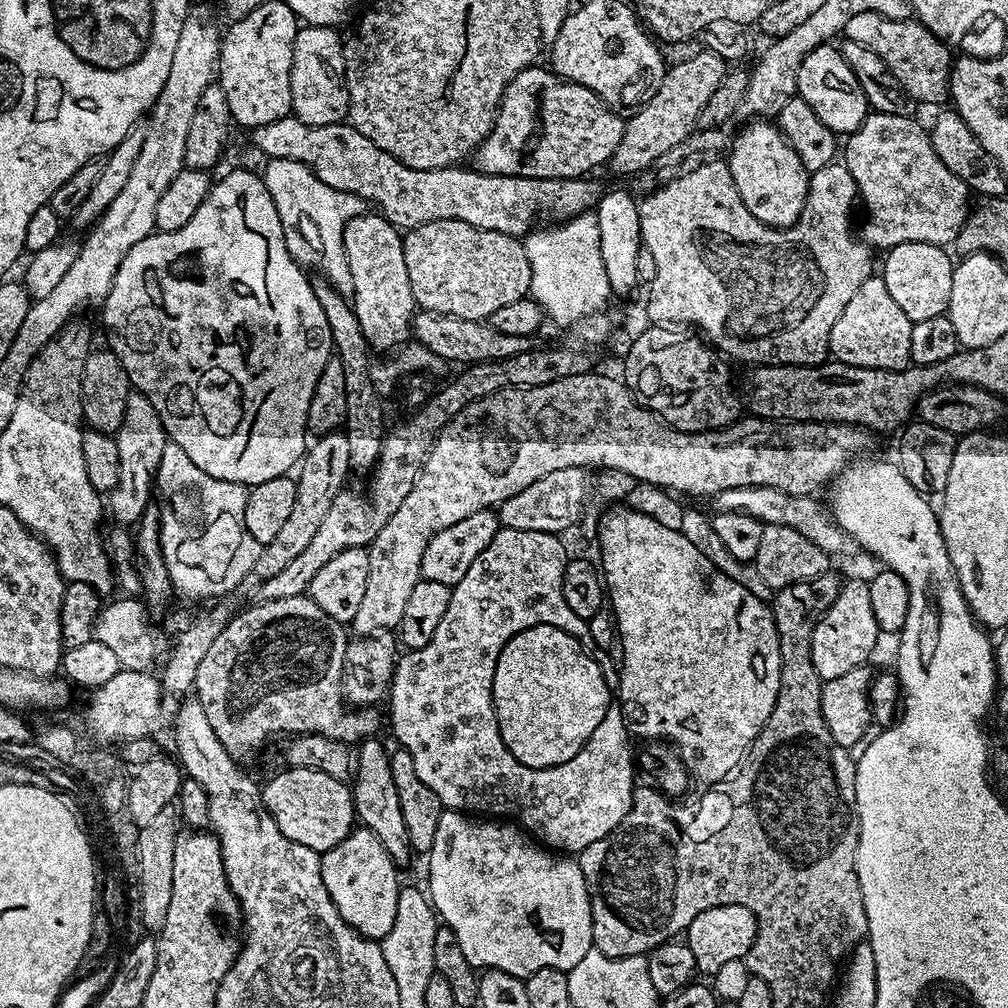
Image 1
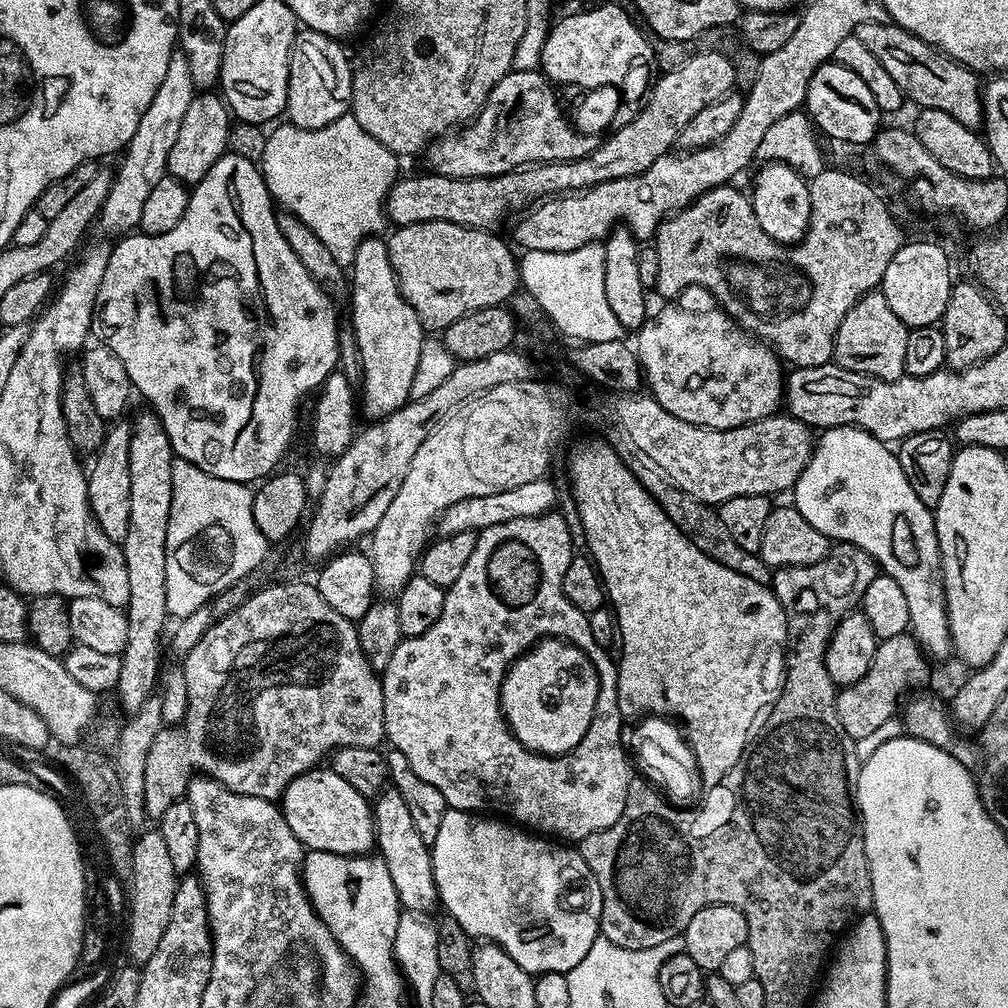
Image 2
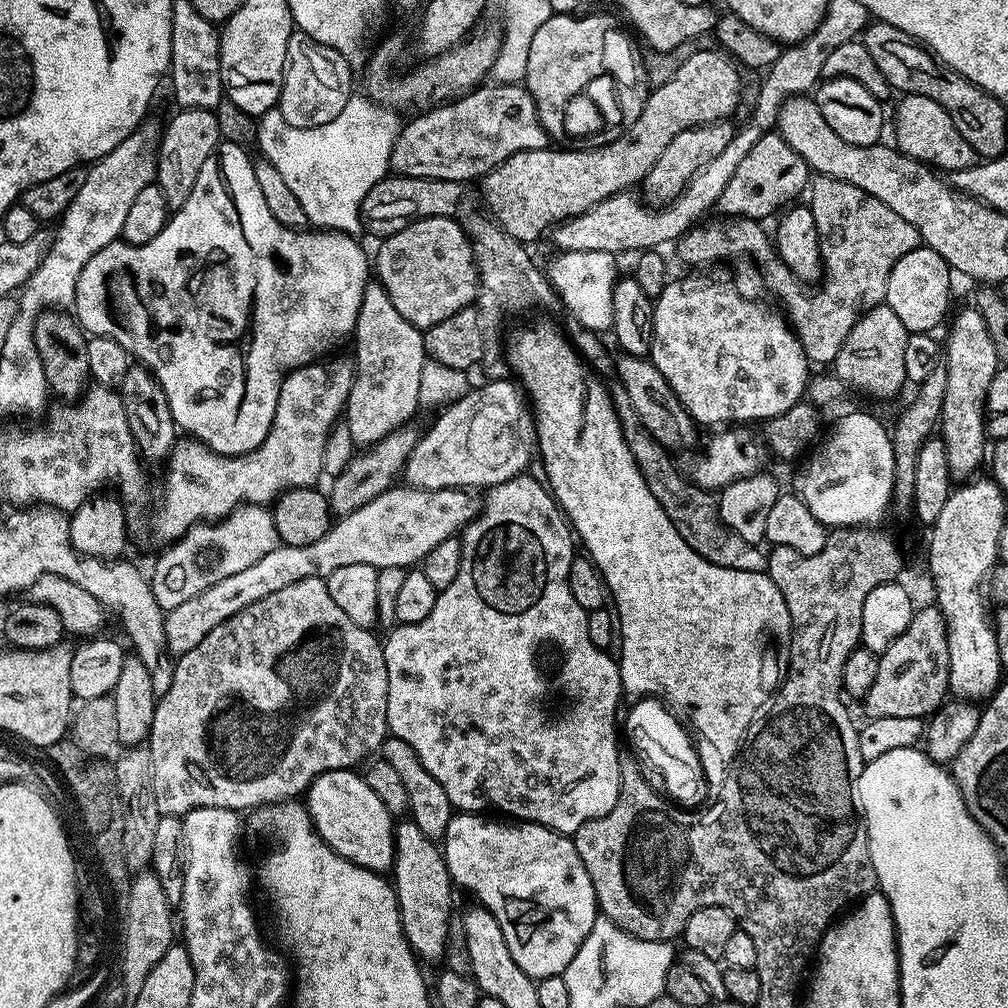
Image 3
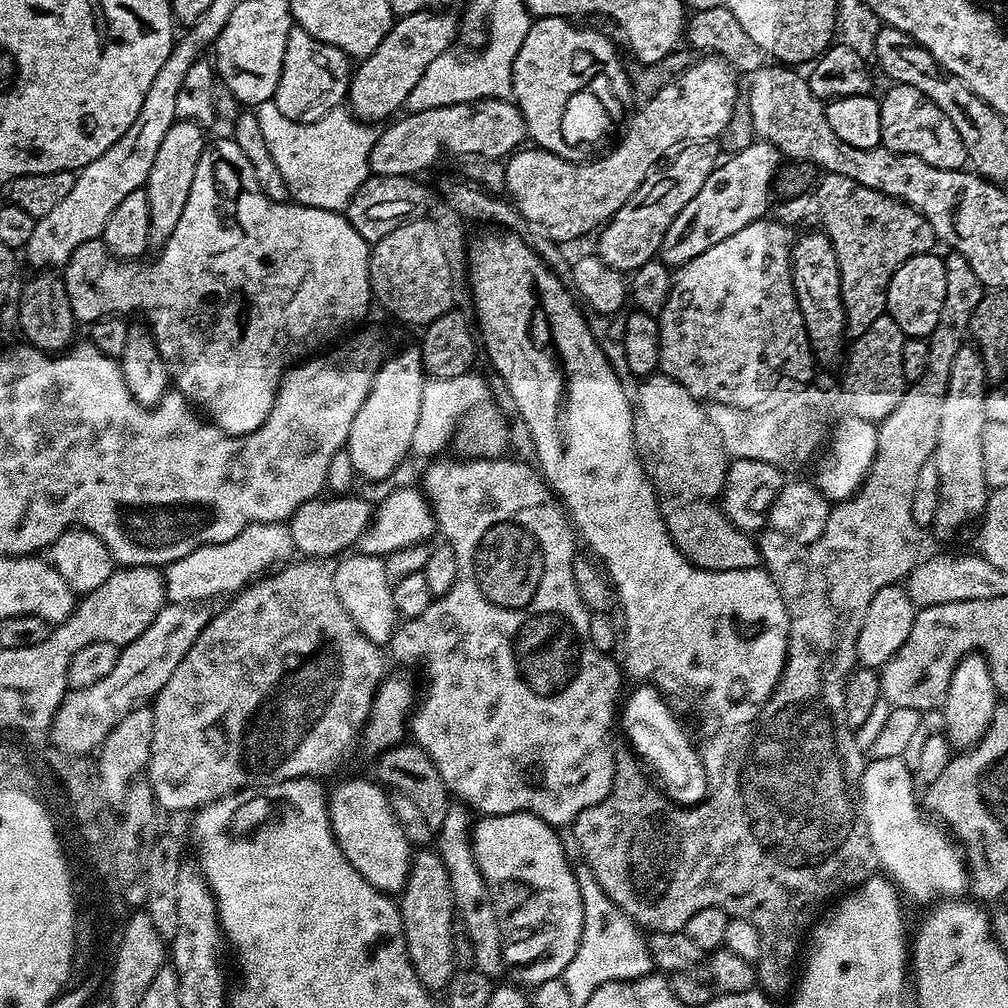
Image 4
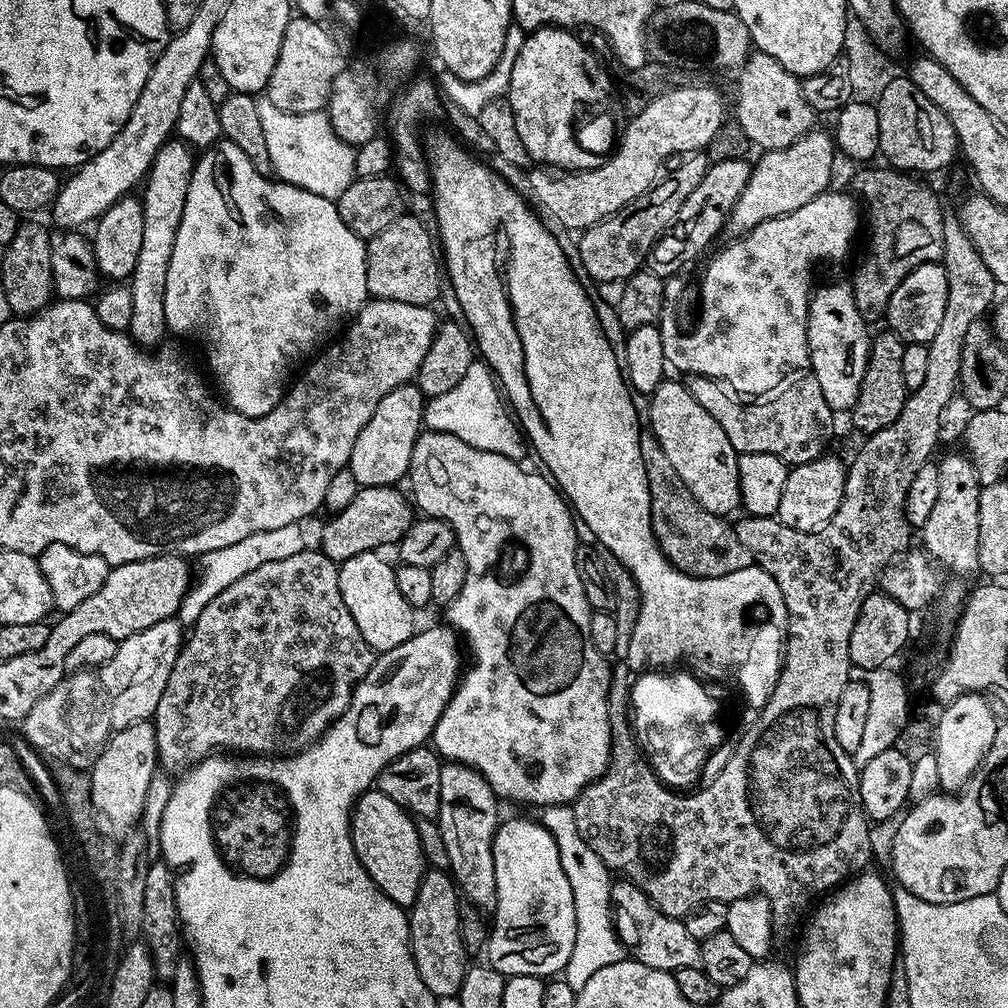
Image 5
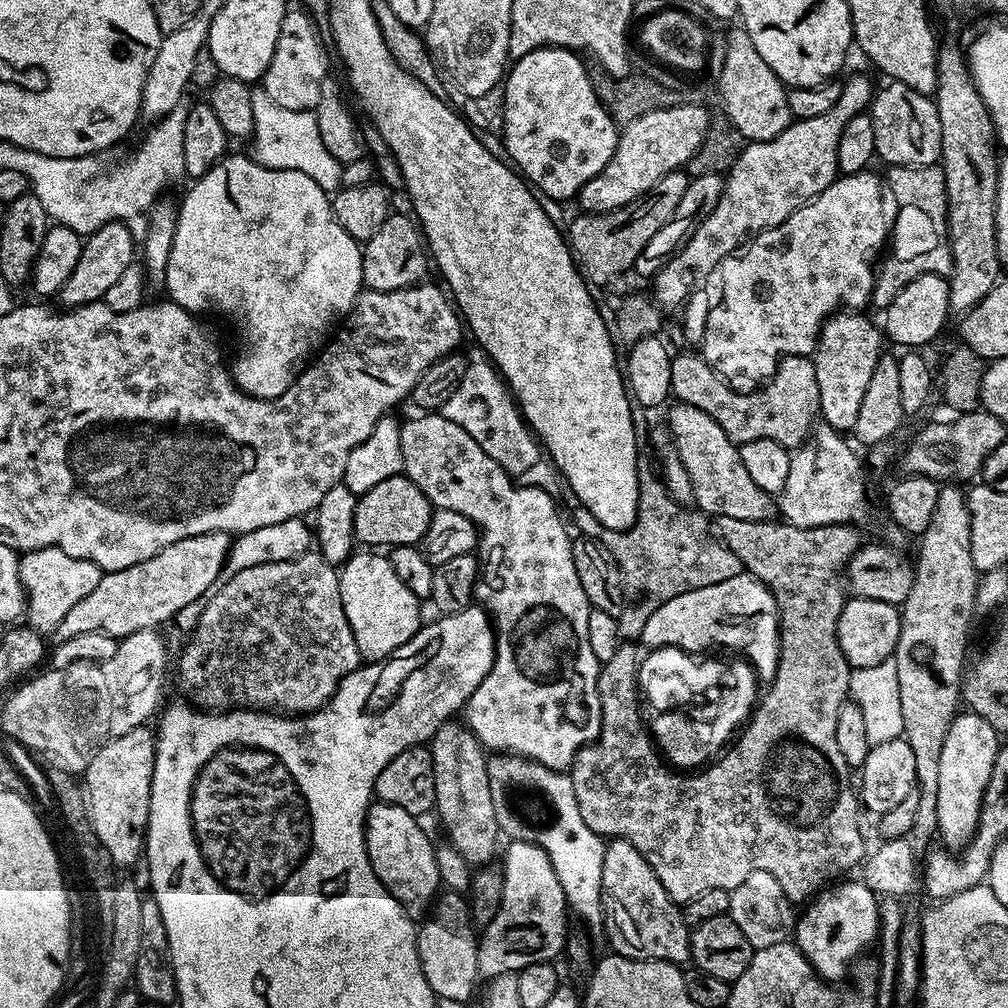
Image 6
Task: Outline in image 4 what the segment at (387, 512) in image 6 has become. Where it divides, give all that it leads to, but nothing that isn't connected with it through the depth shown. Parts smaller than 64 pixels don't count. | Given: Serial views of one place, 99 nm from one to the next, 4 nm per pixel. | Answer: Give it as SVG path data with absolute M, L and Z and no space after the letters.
M336 494L332 500L317 498L298 506L298 510L287 521L290 536L294 538L296 552L304 558L328 558L355 549L360 542L360 535L368 529L374 515L373 509L357 494Z

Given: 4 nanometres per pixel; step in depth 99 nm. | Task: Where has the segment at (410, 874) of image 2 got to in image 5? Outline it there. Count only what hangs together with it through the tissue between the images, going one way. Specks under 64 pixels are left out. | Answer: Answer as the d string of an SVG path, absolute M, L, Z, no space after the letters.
M444 870L425 871L422 882L418 886L418 898L414 898L408 912L408 929L414 962L418 966L418 974L422 982L426 982L426 990L430 990L437 998L457 995L462 986L462 978L470 967L469 953L464 950L462 934L460 933L460 906L462 897L457 889L456 881Z

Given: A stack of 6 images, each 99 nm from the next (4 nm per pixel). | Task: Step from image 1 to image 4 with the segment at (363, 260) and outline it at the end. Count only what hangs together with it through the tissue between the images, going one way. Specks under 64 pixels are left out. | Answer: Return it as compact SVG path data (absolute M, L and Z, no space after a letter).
M416 346L404 348L393 356L391 353L380 365L378 374L374 378L374 386L366 396L366 402L362 402L362 410L358 410L348 435L346 451L350 454L350 462L354 462L357 477L384 480L399 470L400 463L404 459L409 459L414 442L414 429L418 427L418 410L422 410L422 390L425 379L426 373L424 364L420 360L420 349Z

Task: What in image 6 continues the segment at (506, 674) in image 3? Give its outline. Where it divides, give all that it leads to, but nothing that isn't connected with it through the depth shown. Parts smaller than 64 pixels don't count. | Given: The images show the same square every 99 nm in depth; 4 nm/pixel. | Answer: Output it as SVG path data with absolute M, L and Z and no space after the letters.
M416 414L416 415L420 415L420 416L416 416L416 417L414 417L414 418L413 418L413 420L408 420L408 421L407 421L407 420L406 420L406 419L405 419L405 420L404 420L404 421L403 421L403 423L401 423L401 425L400 425L400 433L401 433L401 434L402 434L402 462L403 462L403 463L404 463L404 470L403 470L403 475L405 475L405 476L408 476L408 477L410 477L410 478L411 478L411 479L412 479L412 481L413 481L413 482L415 482L415 483L416 483L416 484L417 484L417 486L419 486L419 488L420 488L420 489L421 489L421 490L422 490L422 494L426 494L426 498L427 498L427 499L428 499L428 500L429 500L429 501L430 501L430 503L431 503L431 504L432 504L432 506L433 506L433 509L437 509L437 508L445 508L445 509L446 509L446 510L458 510L458 514L466 514L466 518L470 518L470 522L474 522L474 523L475 523L475 524L476 524L476 527L477 527L477 529L478 529L478 572L479 572L479 575L480 575L480 576L481 576L481 577L482 577L482 578L480 578L480 579L477 579L477 581L476 581L476 595L475 595L475 599L476 599L476 600L477 600L477 601L478 601L478 604L479 604L479 607L481 607L481 608L483 608L483 609L484 609L484 611L485 611L485 612L487 612L487 613L488 613L488 615L489 615L489 617L490 617L490 619L491 619L491 621L492 621L492 623L493 623L493 625L494 625L494 627L495 627L495 630L496 630L496 657L495 657L495 658L494 658L494 662L493 662L493 663L492 663L492 669L491 669L491 670L490 670L490 674L486 674L486 678L482 678L482 686L478 686L478 690L474 690L474 694L470 694L470 698L469 698L469 699L468 699L468 701L467 701L467 702L466 702L466 703L465 703L465 704L464 704L464 707L463 707L463 709L462 709L462 720L463 720L463 723L464 723L464 724L465 724L465 725L466 725L466 726L467 726L467 728L469 728L469 729L470 729L470 731L472 731L472 733L473 733L473 734L475 734L475 736L476 736L476 737L477 737L477 739L479 739L479 740L480 740L480 742L481 742L481 744L483 744L483 745L484 745L484 747L485 747L485 749L488 749L488 750L491 750L491 751L492 751L492 752L493 752L493 753L496 753L496 754L511 754L511 755L514 755L514 756L525 756L525 758L527 758L527 759L528 759L528 760L533 760L533 761L534 761L534 762L535 762L535 764L541 764L541 765L542 765L542 766L546 766L546 767L547 767L547 768L553 768L553 770L555 770L555 771L556 771L556 772L564 772L564 771L565 771L565 770L568 770L568 769L571 769L571 766L572 766L572 763L573 763L573 762L574 762L574 758L575 758L575 757L576 757L576 755L577 755L577 754L578 754L578 750L579 750L579 749L580 749L580 748L584 748L584 747L586 747L586 745L588 745L588 744L591 744L591 743L593 743L593 742L595 742L595 740L596 740L596 739L597 739L597 738L598 738L598 734L599 734L599 733L600 733L600 723L601 723L601 722L602 722L602 710L601 710L601 709L600 709L600 699L599 699L599 698L598 698L598 678L599 678L599 677L600 677L600 665L601 665L601 663L600 663L600 660L599 660L599 659L598 659L598 658L594 658L594 650L593 650L593 648L591 648L591 646L590 646L590 614L591 614L591 613L592 613L592 610L593 610L593 607L592 607L592 605L591 605L591 604L589 604L589 602L588 602L588 599L587 599L587 598L586 598L586 590L582 590L582 582L578 582L578 570L574 570L574 558L573 558L573 557L572 557L572 546L573 546L573 543L574 543L574 540L573 540L573 537L571 537L571 538L570 538L570 537L568 537L568 528L569 528L569 525L568 525L568 524L567 524L567 523L566 523L566 520L565 520L565 524L566 524L566 525L564 525L564 520L563 520L563 518L562 518L562 517L560 517L560 512L559 512L559 510L558 510L558 509L556 509L556 504L555 504L555 502L554 502L554 501L552 501L552 496L551 496L551 494L550 494L550 493L548 493L548 492L547 492L547 490L546 490L546 489L544 489L544 488L519 488L519 486L518 486L518 485L516 485L516 484L519 484L519 483L517 483L517 481L516 481L516 480L515 480L515 479L513 479L513 477L511 477L511 476L509 476L509 475L508 475L508 472L507 472L507 471L506 471L506 470L502 470L502 466L498 466L498 462L494 462L494 458L490 458L490 454L486 454L486 450L482 450L482 446L478 446L478 442L474 442L474 438L470 438L470 434L466 434L466 430L462 430L462 426L458 426L458 425L457 425L457 424L455 424L455 423L454 423L454 422L450 422L450 418L446 418L446 417L445 417L445 416L444 416L444 415L442 415L442 414Z

